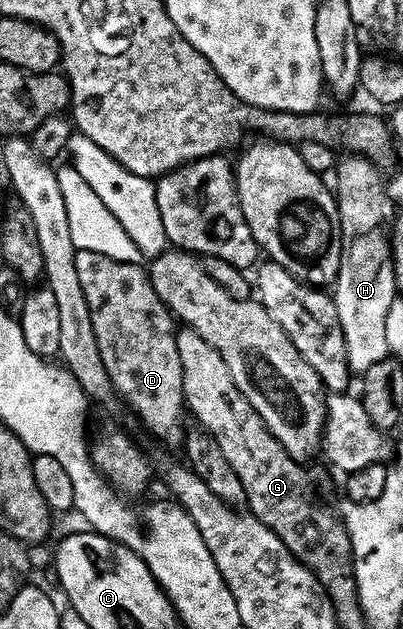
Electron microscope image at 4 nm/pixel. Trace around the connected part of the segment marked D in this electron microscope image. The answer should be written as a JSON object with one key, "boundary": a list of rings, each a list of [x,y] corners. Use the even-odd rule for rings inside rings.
{"boundary":[[[77,249],[76,273],[88,301],[92,315],[92,331],[96,332],[96,344],[100,347],[100,359],[108,371],[108,379],[114,385],[114,392],[123,397],[134,408],[142,425],[158,441],[166,445],[181,446],[184,441],[182,416],[187,416],[184,393],[184,371],[180,367],[180,353],[176,351],[176,323],[170,310],[156,295],[149,272],[141,264],[126,264],[96,251]]]}

